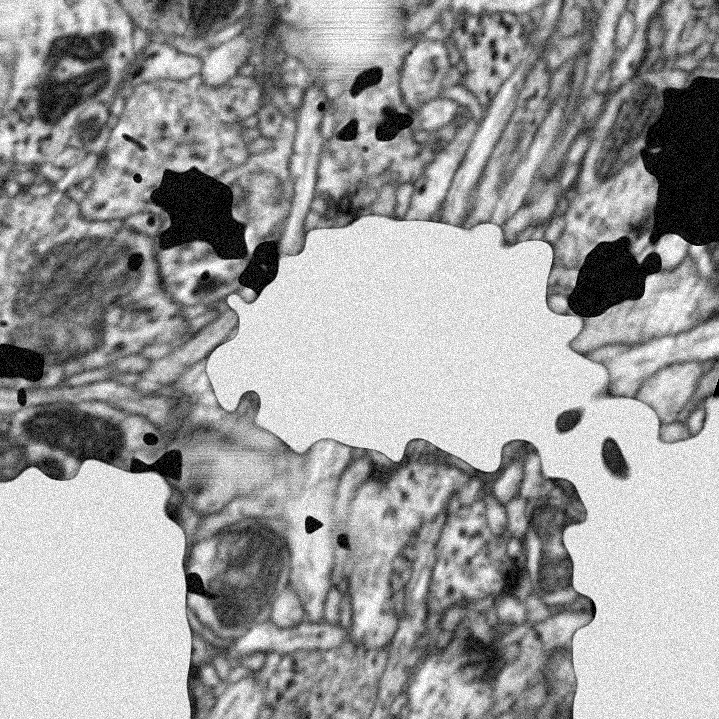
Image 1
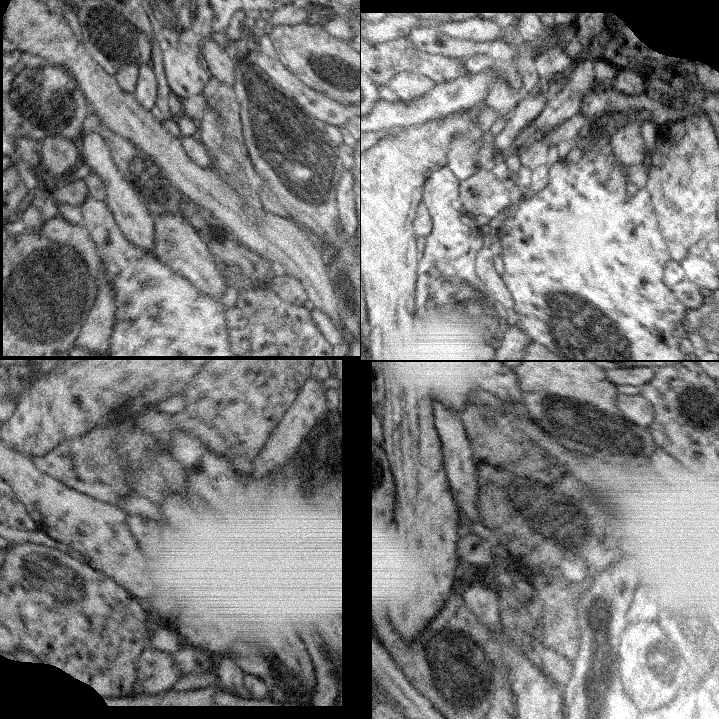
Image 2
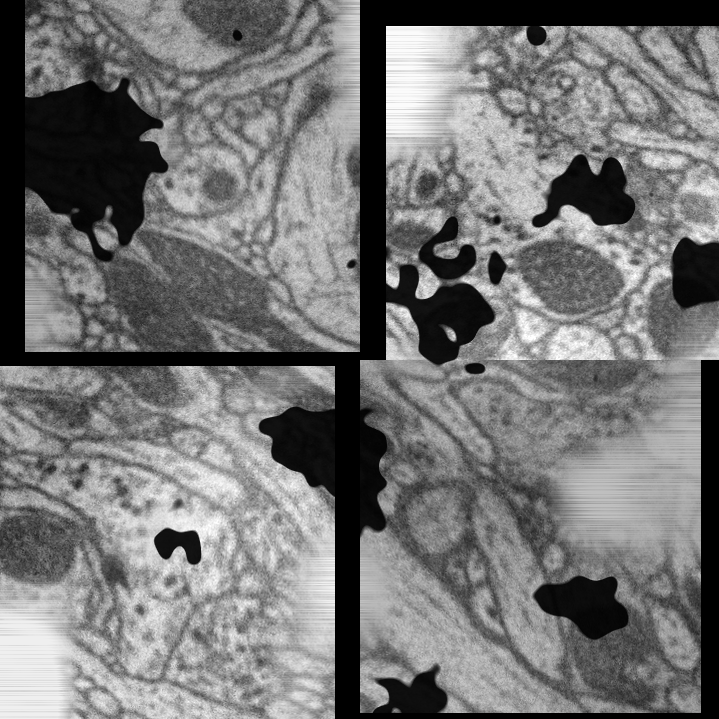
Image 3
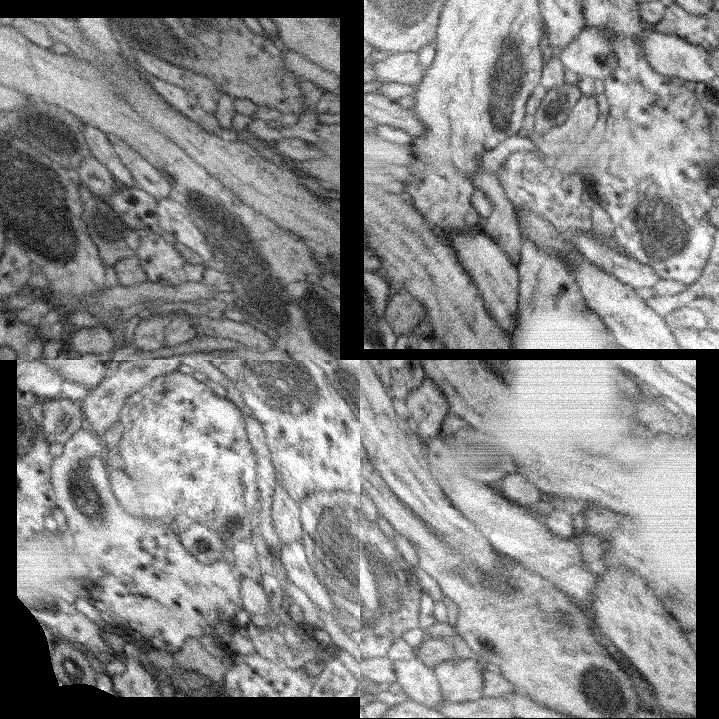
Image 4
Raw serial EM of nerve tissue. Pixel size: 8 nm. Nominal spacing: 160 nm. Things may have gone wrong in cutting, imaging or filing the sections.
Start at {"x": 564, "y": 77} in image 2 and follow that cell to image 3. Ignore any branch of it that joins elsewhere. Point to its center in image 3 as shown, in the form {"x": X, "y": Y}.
{"x": 397, "y": 177}

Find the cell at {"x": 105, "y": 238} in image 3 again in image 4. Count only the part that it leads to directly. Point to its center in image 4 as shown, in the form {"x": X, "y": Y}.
{"x": 156, "y": 184}

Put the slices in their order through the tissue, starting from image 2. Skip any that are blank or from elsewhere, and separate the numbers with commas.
2, 3, 4, 1

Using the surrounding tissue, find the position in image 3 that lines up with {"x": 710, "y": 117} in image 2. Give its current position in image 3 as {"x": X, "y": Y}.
{"x": 562, "y": 46}

